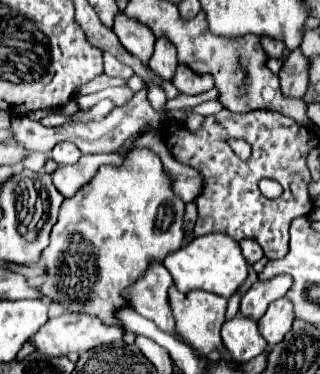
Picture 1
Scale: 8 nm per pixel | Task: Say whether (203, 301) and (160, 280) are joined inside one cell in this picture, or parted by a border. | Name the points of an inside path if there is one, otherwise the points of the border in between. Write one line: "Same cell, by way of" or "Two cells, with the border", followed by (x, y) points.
Two cells, with the border (174, 285), (171, 286), (168, 293), (169, 304), (176, 320), (177, 332), (185, 340), (188, 340), (188, 343)

